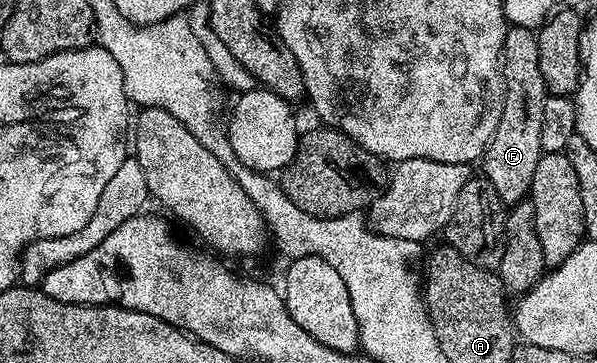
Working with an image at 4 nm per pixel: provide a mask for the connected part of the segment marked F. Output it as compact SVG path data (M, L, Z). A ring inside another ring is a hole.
M518 27L508 28L503 44L503 110L497 123L495 138L487 145L481 158L482 176L487 178L493 187L497 187L497 195L501 195L504 206L516 205L530 194L533 183L533 171L537 168L537 159L543 153L541 147L541 110L545 108L548 97L547 88L541 79L541 59L537 55L538 36L530 29Z

